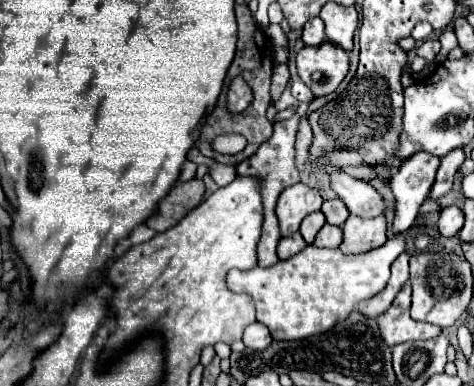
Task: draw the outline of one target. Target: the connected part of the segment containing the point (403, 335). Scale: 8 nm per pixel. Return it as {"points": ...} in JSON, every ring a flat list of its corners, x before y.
{"points":[[405,283,405,289,401,289,401,293,395,297,395,301,387,309,387,313,383,313,377,319,381,337,389,347,395,347,405,341,435,339,437,335,441,335,441,329,437,325,419,323,419,321,411,319,409,307,411,307,411,285]]}

